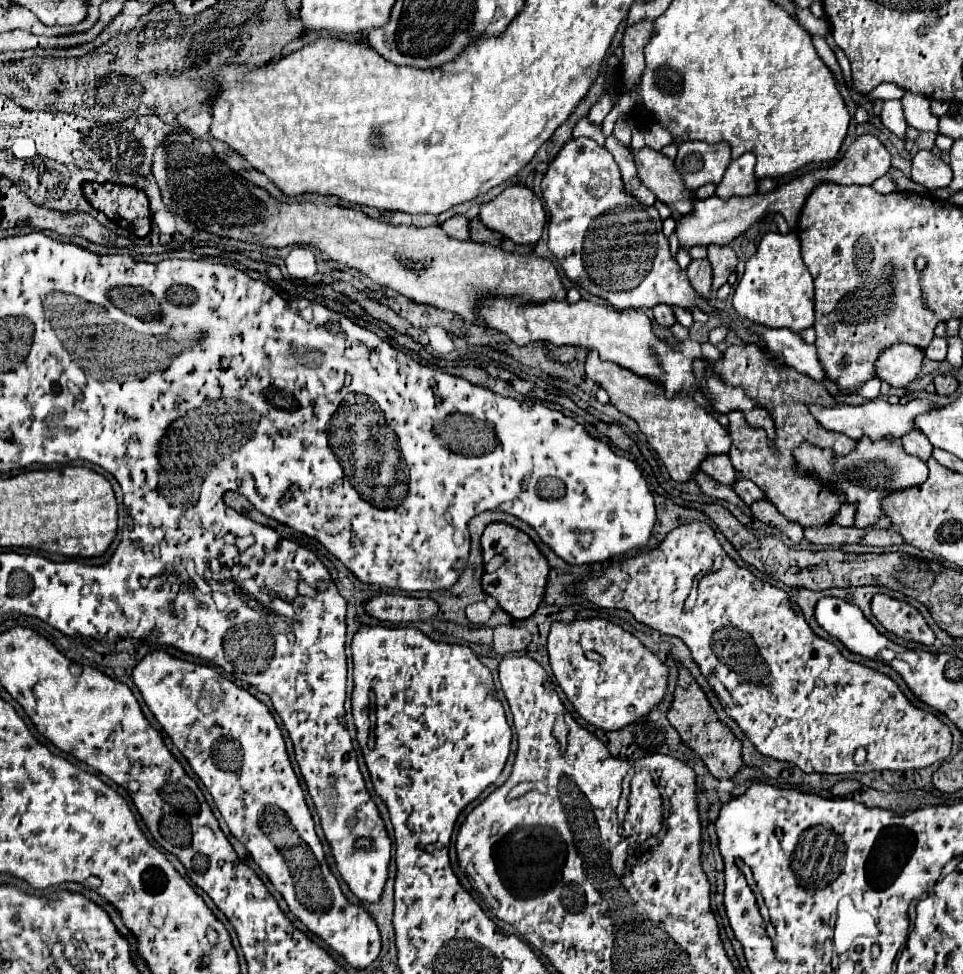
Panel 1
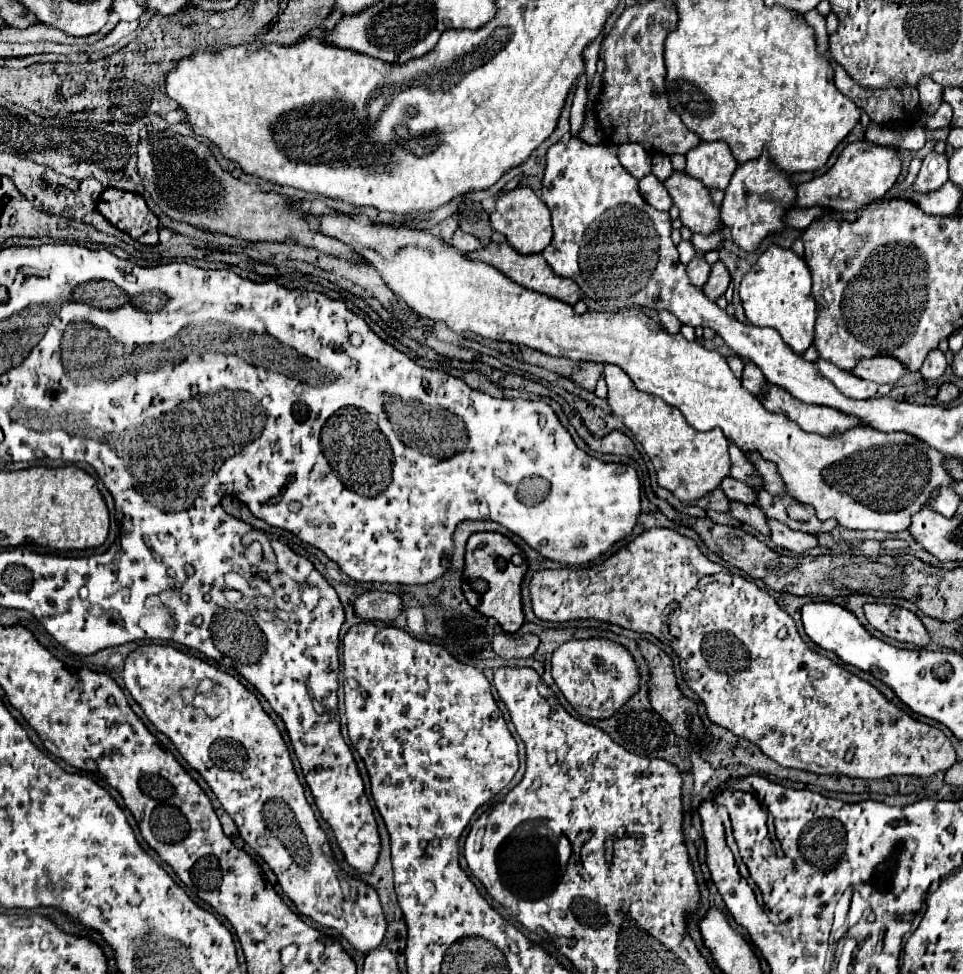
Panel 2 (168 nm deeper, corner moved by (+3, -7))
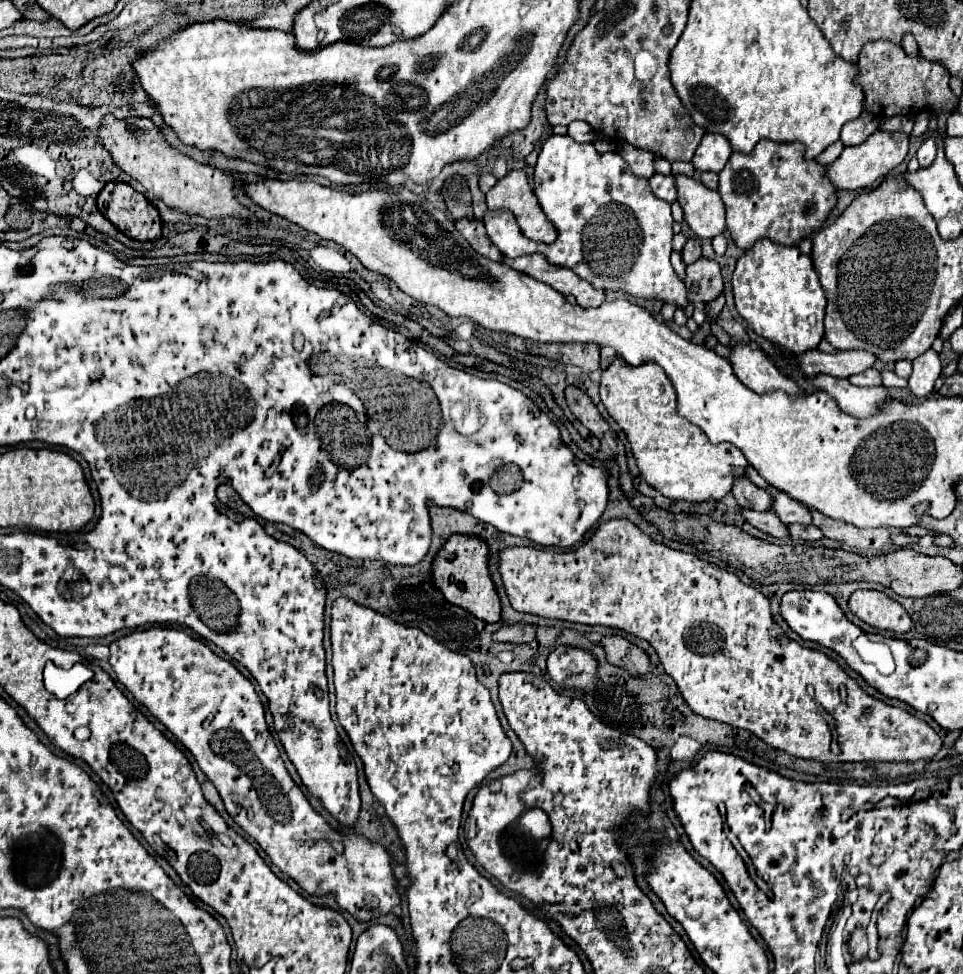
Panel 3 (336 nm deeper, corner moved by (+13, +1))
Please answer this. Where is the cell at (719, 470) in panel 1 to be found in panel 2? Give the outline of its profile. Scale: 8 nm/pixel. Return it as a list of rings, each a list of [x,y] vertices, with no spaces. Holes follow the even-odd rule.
[[[727,478],[723,480],[721,490],[727,494],[729,500],[733,502],[743,502],[743,504],[755,504],[757,502],[757,492],[753,488],[749,488],[747,484],[735,480],[735,478]]]

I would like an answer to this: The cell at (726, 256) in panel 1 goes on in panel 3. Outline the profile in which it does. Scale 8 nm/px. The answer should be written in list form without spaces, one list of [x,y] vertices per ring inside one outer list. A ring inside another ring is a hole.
[[[699,258],[695,264],[687,266],[685,286],[687,286],[687,296],[693,304],[715,300],[723,290],[719,264],[709,258]]]

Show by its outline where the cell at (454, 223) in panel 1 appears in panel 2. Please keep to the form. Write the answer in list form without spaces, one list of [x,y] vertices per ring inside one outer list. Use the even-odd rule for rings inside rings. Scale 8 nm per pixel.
[[[457,230],[457,232],[455,232],[455,236],[453,236],[451,244],[453,244],[457,250],[461,250],[461,252],[477,252],[477,250],[485,248],[485,246],[483,246],[475,236],[465,234],[465,232],[461,232],[461,230]]]

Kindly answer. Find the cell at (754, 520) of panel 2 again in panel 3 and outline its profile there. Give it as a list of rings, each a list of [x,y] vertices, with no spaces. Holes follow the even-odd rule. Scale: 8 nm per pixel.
[[[741,508],[741,514],[749,524],[753,524],[755,528],[759,528],[761,532],[765,532],[769,536],[775,536],[775,538],[781,538],[781,540],[789,536],[785,524],[773,514],[773,510],[769,510],[769,512],[753,512],[749,508]]]

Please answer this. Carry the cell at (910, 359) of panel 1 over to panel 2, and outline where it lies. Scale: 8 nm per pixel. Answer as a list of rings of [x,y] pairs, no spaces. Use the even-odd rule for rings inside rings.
[[[875,356],[859,360],[851,370],[851,374],[877,384],[895,384],[905,374],[905,368],[903,364],[899,364],[899,360],[891,356]]]

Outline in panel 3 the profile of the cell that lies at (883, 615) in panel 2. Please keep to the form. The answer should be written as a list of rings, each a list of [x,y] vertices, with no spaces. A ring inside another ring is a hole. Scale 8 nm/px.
[[[877,590],[853,592],[849,598],[849,608],[857,618],[881,630],[893,630],[897,634],[903,634],[909,632],[913,626],[905,608],[901,608],[899,602]]]

